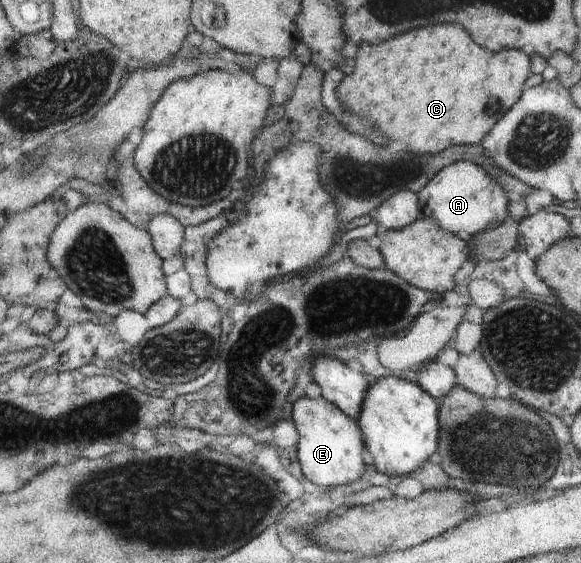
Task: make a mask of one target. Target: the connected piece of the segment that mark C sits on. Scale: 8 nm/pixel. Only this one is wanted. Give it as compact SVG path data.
M439 23L439 25L429 25L429 27L421 27L421 29L413 29L401 35L384 40L375 44L361 44L357 47L358 53L355 58L355 71L345 77L337 90L337 97L345 106L345 115L350 115L351 112L359 113L359 115L367 115L373 121L373 127L379 133L383 133L387 139L391 141L403 141L407 143L407 149L413 153L425 153L434 155L440 153L451 145L472 144L478 145L481 139L489 132L489 129L500 119L516 102L520 99L523 83L531 76L530 52L522 49L521 51L511 49L501 49L499 53L491 53L481 49L479 45L475 45L471 41L471 37L465 33L465 29L457 23Z

